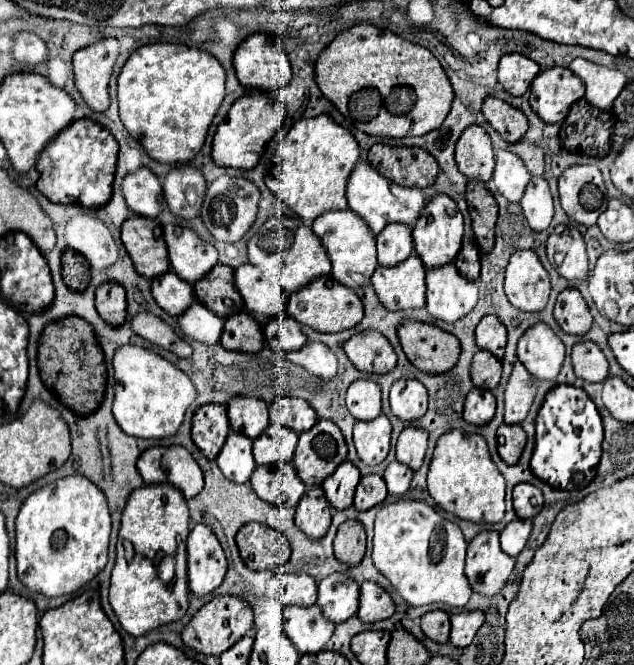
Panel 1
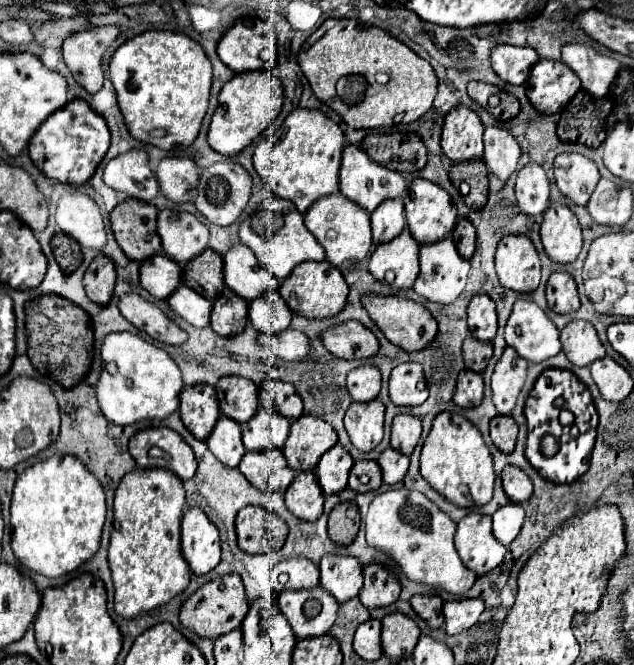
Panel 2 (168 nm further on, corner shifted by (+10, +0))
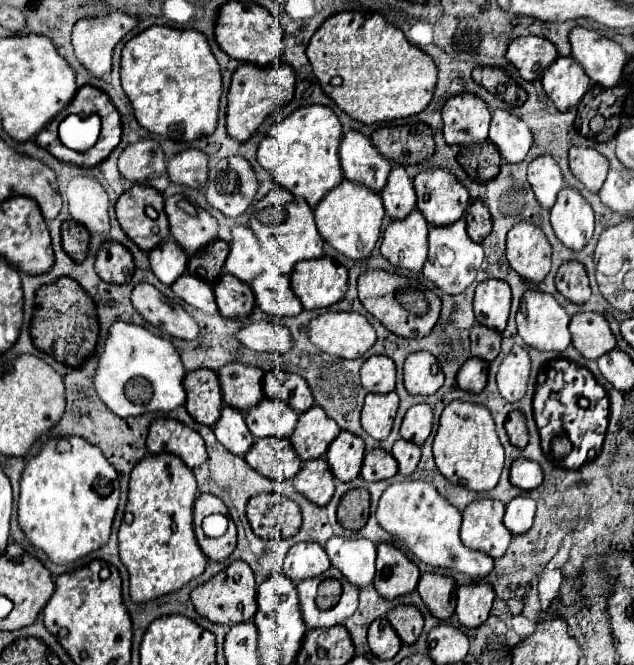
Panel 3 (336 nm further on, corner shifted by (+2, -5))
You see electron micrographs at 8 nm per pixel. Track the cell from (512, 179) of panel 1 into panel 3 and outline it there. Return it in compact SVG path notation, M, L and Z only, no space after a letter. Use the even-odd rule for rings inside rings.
M495 109L491 127L489 127L489 141L497 145L501 157L509 163L519 163L525 159L527 151L531 149L531 131L529 127L513 113L505 109Z

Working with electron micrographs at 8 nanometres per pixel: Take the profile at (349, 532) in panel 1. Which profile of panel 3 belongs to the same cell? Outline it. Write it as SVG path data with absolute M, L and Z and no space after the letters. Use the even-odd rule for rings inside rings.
M353 489L345 493L337 509L339 523L347 529L361 529L369 519L369 505L371 505L371 499L367 489Z

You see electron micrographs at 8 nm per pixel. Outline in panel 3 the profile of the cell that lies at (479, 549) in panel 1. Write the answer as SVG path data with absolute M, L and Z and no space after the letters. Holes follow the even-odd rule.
M479 497L471 501L463 509L463 543L485 551L491 557L501 557L511 543L511 533L503 525L503 513L505 505L499 499Z

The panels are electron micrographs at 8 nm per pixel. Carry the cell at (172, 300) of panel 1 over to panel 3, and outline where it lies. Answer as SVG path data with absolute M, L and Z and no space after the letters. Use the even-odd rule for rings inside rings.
M173 237L163 239L155 249L149 251L149 261L153 273L167 285L175 283L187 269L187 253L173 241Z

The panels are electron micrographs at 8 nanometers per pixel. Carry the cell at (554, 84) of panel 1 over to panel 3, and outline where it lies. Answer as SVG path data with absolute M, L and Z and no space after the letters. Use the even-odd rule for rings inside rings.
M559 57L543 73L543 89L559 111L573 109L591 85L591 79L573 57Z

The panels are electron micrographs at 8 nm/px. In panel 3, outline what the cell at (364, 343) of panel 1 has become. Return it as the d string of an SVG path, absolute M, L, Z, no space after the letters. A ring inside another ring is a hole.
M327 311L311 319L309 341L321 351L345 359L357 359L375 343L375 329L361 313Z

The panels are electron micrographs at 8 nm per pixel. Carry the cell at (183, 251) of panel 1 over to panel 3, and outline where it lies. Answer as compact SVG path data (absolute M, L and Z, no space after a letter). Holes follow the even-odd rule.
M177 195L165 199L165 213L169 219L173 239L187 251L187 255L195 255L205 243L217 239L217 219L195 205L195 215L177 207Z

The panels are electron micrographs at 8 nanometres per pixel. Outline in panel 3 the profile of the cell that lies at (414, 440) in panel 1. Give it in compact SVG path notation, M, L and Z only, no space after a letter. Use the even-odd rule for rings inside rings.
M425 403L413 405L403 417L401 437L409 439L417 445L423 445L431 433L431 419L433 419L433 411L429 405L425 405Z

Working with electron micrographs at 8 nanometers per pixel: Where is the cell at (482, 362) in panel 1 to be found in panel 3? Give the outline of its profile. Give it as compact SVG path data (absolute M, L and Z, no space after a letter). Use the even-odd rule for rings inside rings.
M475 323L471 327L471 355L485 359L485 361L493 361L499 355L499 347L501 347L501 333Z

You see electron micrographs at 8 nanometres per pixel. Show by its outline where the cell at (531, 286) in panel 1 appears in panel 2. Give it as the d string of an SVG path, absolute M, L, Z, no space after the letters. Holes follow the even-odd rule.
M505 236L495 254L497 276L503 288L513 292L531 292L539 286L541 262L527 236Z

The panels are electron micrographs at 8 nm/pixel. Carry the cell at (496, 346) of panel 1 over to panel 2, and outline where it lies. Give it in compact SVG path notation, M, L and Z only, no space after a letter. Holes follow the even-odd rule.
M485 294L473 296L467 308L467 316L469 316L469 330L473 338L477 338L479 342L491 342L495 338L497 312L495 312L495 302L489 296Z

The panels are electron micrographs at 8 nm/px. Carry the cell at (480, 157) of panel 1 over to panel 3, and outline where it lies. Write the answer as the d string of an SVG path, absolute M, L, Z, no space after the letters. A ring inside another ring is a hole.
M465 91L453 95L443 105L443 135L449 145L481 145L487 141L491 111L487 103Z

